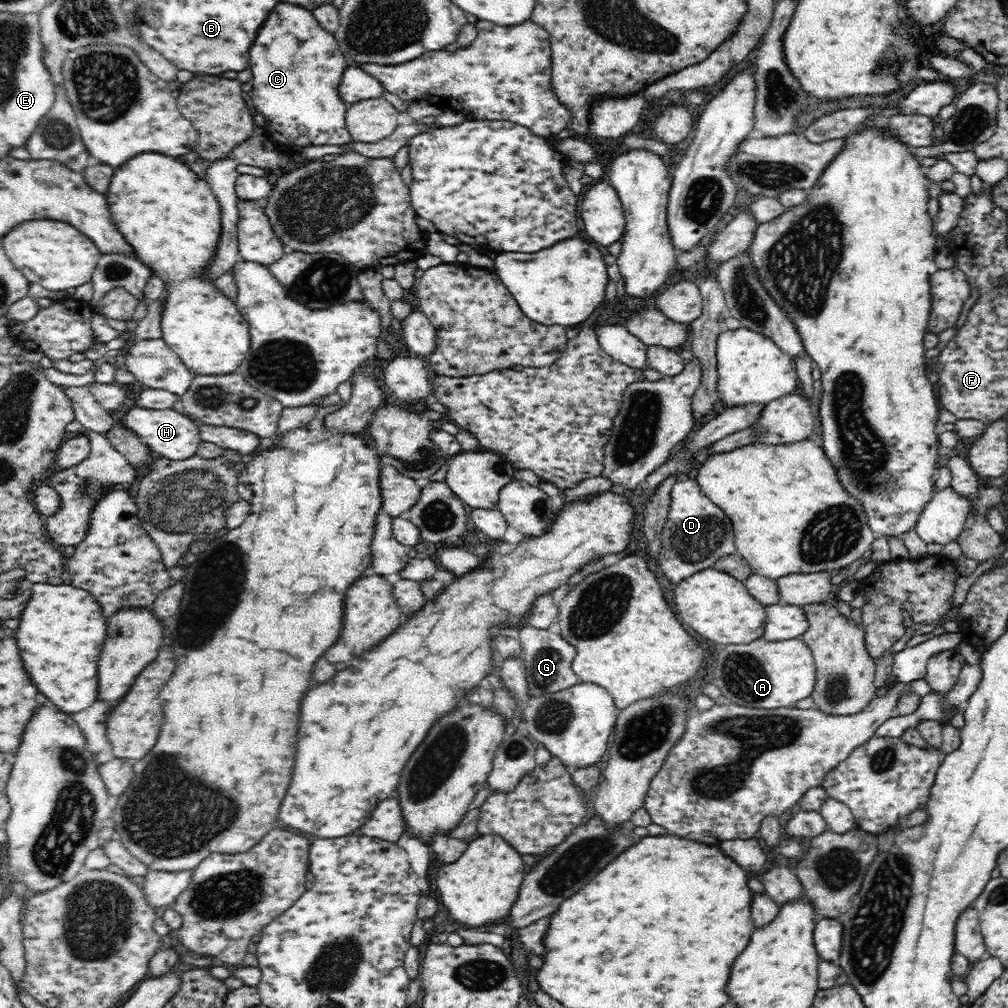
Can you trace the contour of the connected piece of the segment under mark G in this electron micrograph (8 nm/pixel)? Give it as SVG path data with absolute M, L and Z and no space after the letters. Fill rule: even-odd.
M524 627L519 632L519 639L526 667L526 683L528 683L526 697L560 692L578 682L578 677L571 667L571 662L576 657L576 650L562 638L560 633L554 634L548 629Z

